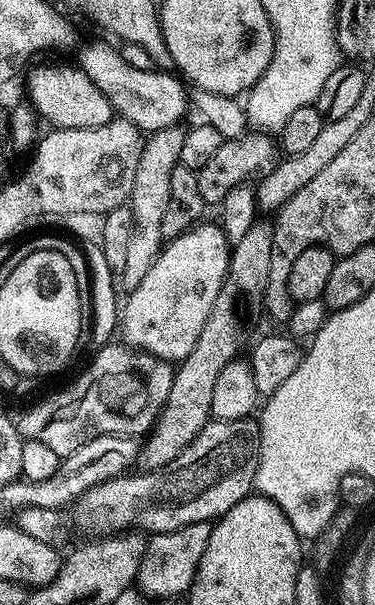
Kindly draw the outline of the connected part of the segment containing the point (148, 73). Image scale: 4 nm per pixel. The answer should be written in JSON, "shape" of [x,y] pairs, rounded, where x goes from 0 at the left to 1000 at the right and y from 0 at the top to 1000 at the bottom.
{"shape":[[[229,73],[203,106],[224,122],[235,122],[235,129],[245,129],[245,136],[256,136],[267,155],[288,162],[296,180],[323,197],[349,198],[384,221],[467,210],[496,185],[496,152],[485,147],[488,134],[472,124],[451,117],[363,116],[363,109],[341,109],[341,102],[331,102],[312,78]]]}

